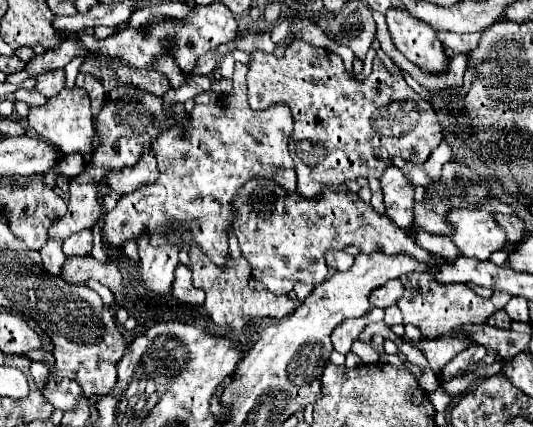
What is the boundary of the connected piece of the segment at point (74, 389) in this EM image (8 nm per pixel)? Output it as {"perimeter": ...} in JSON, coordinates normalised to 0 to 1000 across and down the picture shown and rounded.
{"perimeter":[[[99,876],[88,881],[81,904],[81,927],[111,960],[137,960],[144,946],[144,927],[152,923],[152,904],[137,890],[122,885],[99,885]]]}

